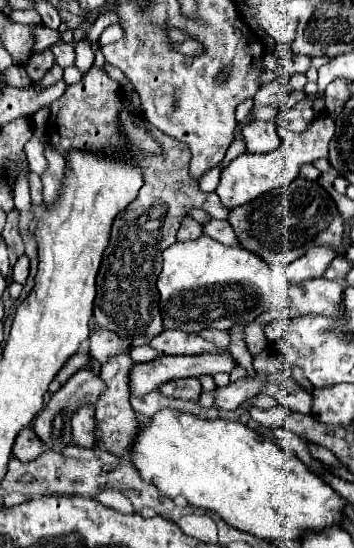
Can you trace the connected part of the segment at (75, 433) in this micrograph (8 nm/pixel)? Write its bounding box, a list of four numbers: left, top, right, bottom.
[72,407,94,447]

